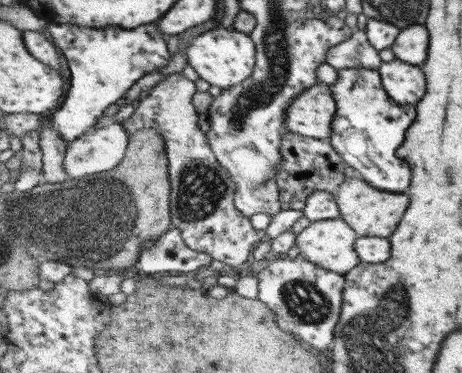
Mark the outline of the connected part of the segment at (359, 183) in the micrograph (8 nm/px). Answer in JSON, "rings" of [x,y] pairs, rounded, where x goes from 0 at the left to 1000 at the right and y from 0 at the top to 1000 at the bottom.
{"rings":[[[784,475],[751,477],[725,515],[729,544],[738,566],[738,584],[753,595],[779,635],[825,633],[844,638],[848,625],[864,611],[881,571],[890,528],[883,517],[846,517],[810,504]]]}

